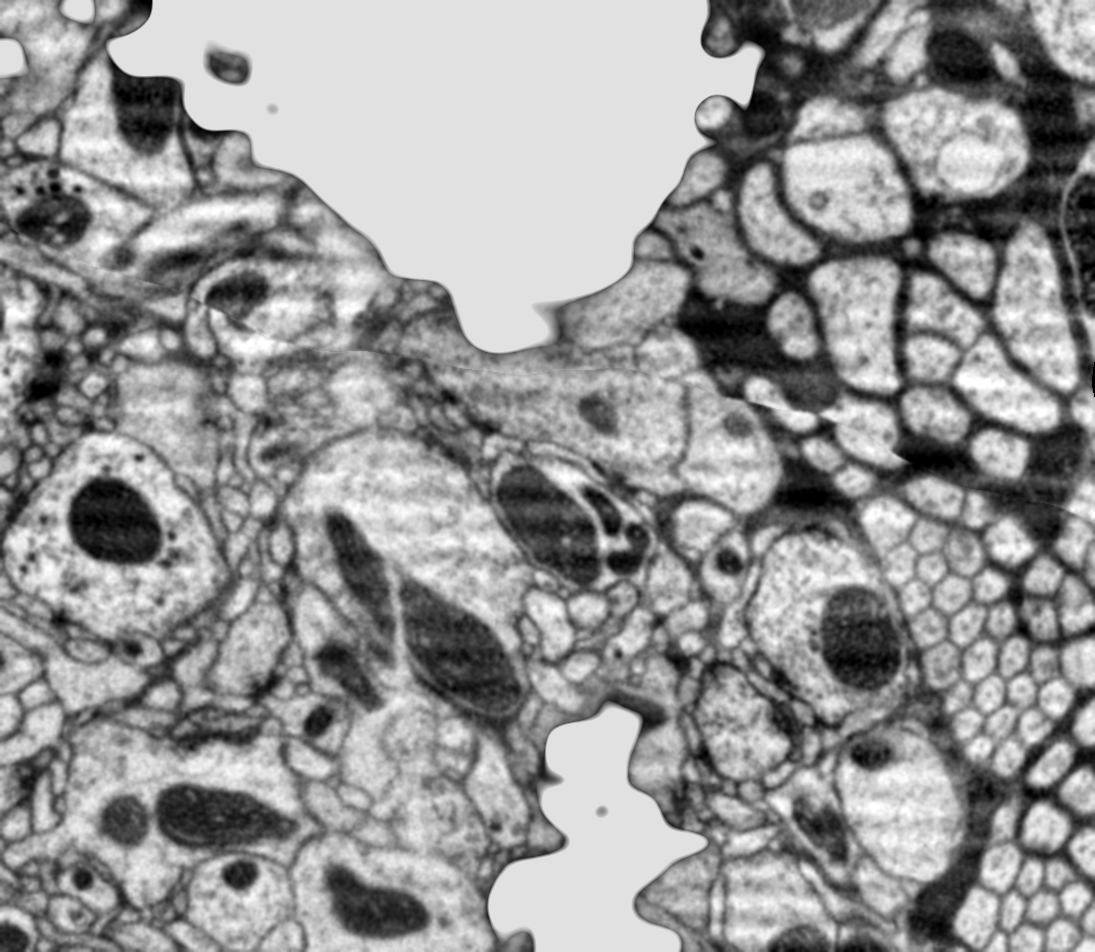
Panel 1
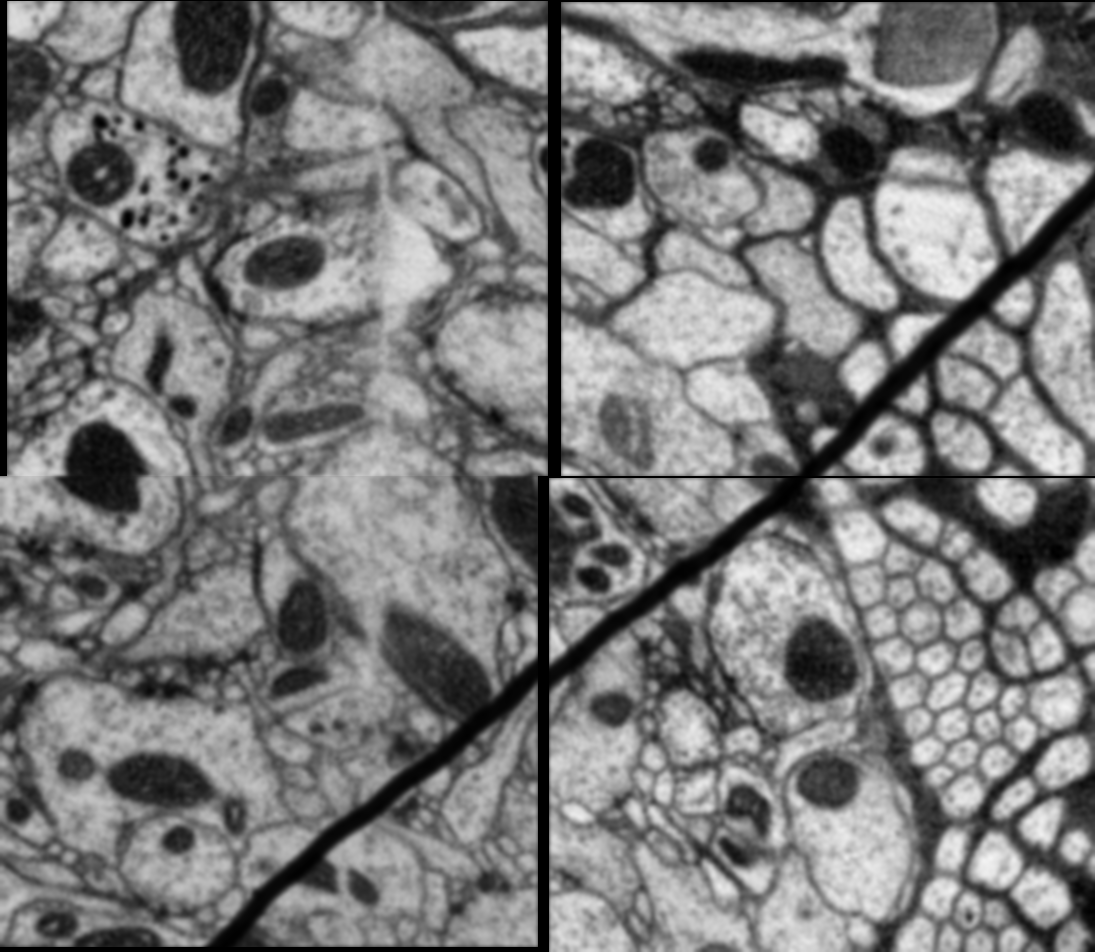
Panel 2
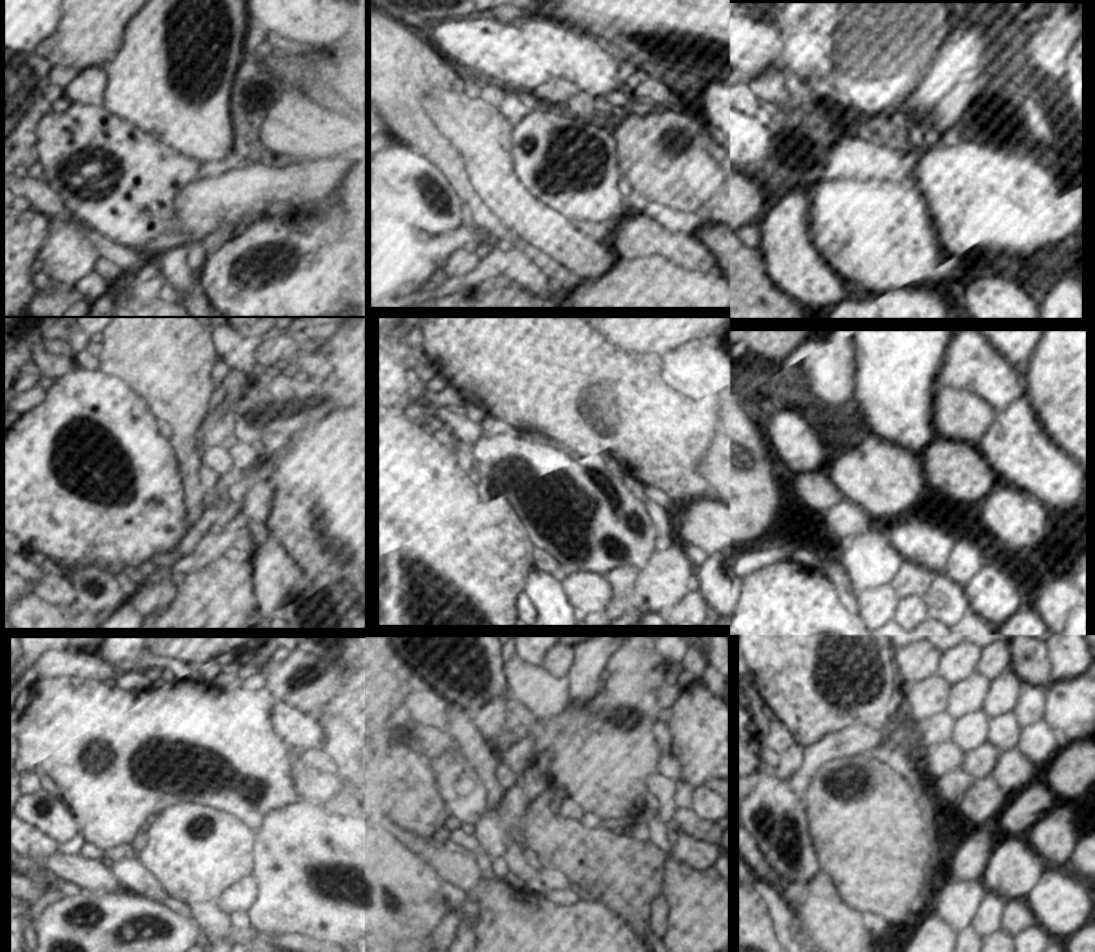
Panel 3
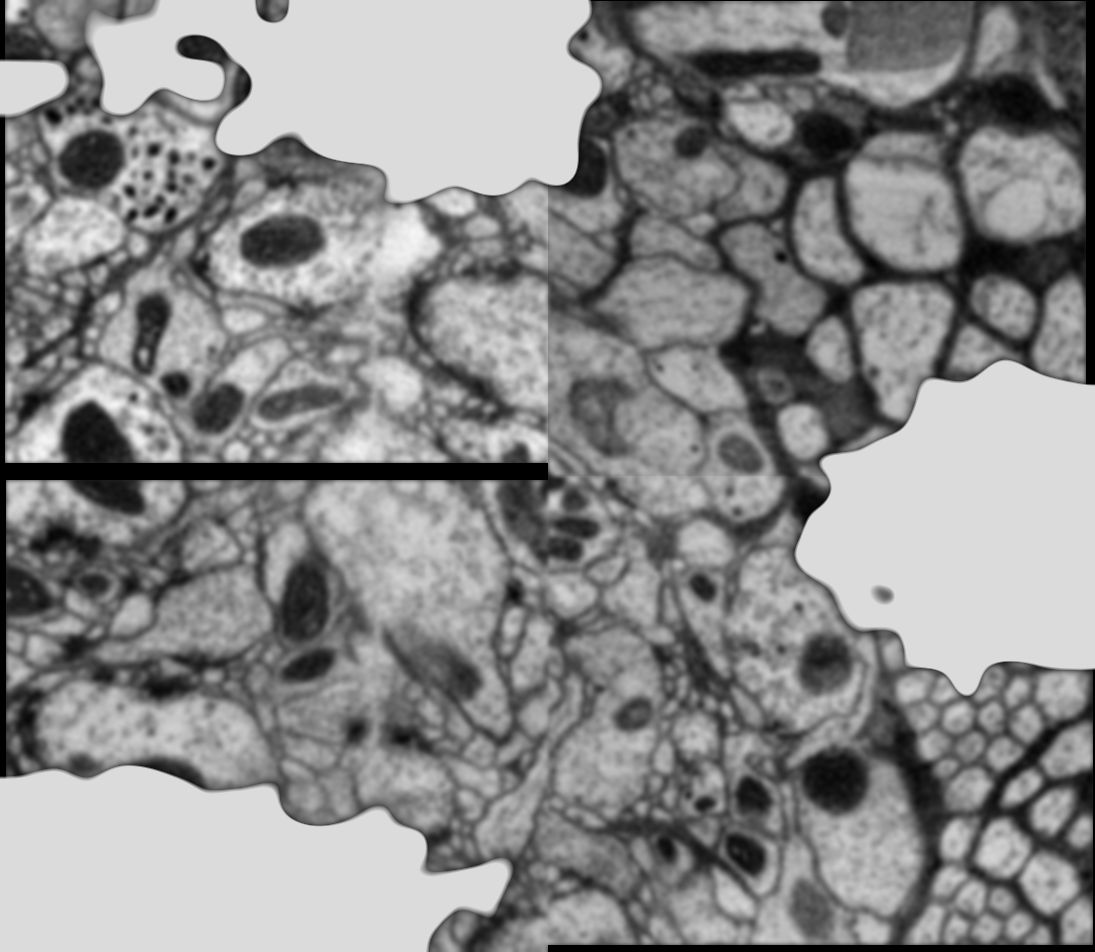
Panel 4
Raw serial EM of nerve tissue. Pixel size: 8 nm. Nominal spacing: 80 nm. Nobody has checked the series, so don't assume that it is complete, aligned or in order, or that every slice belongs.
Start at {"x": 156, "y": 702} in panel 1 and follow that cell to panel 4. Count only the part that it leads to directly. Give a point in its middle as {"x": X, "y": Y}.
{"x": 136, "y": 611}

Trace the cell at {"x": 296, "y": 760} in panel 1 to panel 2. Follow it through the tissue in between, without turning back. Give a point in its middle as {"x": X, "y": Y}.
{"x": 293, "y": 750}

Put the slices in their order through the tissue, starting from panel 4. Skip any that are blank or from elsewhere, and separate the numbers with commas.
4, 2, 3, 1

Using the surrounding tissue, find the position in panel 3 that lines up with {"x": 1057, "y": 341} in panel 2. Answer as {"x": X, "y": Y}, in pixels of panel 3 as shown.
{"x": 1064, "y": 366}

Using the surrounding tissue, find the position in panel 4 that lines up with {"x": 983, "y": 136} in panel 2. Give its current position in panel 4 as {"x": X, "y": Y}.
{"x": 949, "y": 121}

